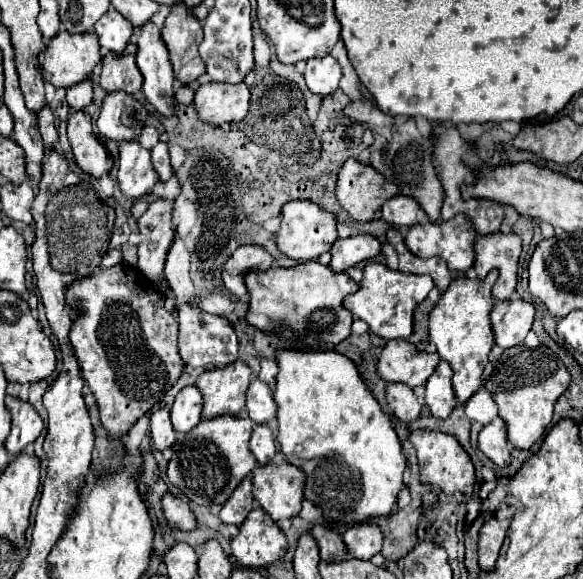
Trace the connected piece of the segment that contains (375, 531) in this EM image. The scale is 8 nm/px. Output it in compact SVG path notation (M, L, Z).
M352 525L344 533L344 541L348 545L348 551L356 559L370 559L372 555L380 553L382 549L382 529L376 525Z

